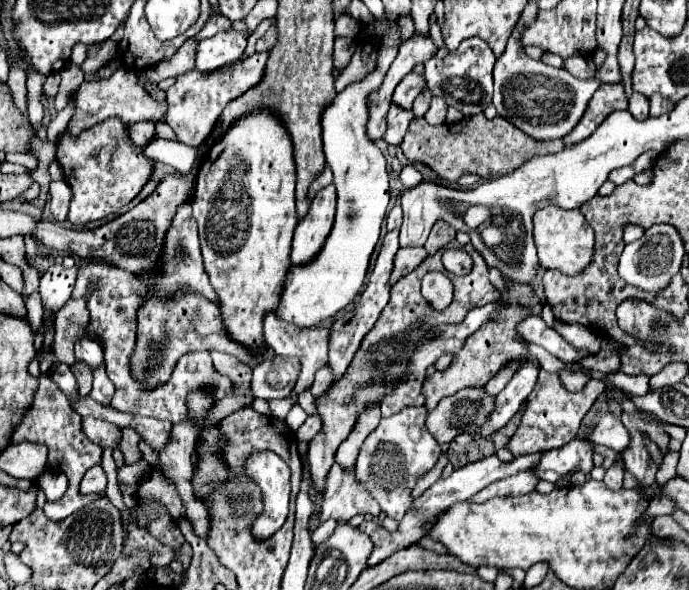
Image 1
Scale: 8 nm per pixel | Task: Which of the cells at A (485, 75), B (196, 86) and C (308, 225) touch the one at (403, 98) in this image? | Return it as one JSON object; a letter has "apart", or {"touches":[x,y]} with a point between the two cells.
{"A":{"touches":[424,79]},"B":"apart","C":"apart"}

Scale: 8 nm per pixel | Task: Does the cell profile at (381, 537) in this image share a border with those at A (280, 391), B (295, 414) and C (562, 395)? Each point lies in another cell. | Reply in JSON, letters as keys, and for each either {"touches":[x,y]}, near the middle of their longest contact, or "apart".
{"A":"apart","B":"apart","C":{"touches":[527,454]}}

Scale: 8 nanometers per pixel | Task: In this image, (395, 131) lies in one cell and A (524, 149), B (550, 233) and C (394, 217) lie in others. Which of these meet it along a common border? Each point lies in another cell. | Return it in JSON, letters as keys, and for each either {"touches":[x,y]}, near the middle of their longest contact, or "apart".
{"A":{"touches":[406,131]},"B":"apart","C":"apart"}

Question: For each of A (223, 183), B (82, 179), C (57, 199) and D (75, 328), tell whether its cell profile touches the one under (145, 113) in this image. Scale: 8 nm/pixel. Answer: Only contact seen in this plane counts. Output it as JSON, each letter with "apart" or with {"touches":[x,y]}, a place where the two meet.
{"A":"apart","B":{"touches":[97,122]},"C":"apart","D":"apart"}

